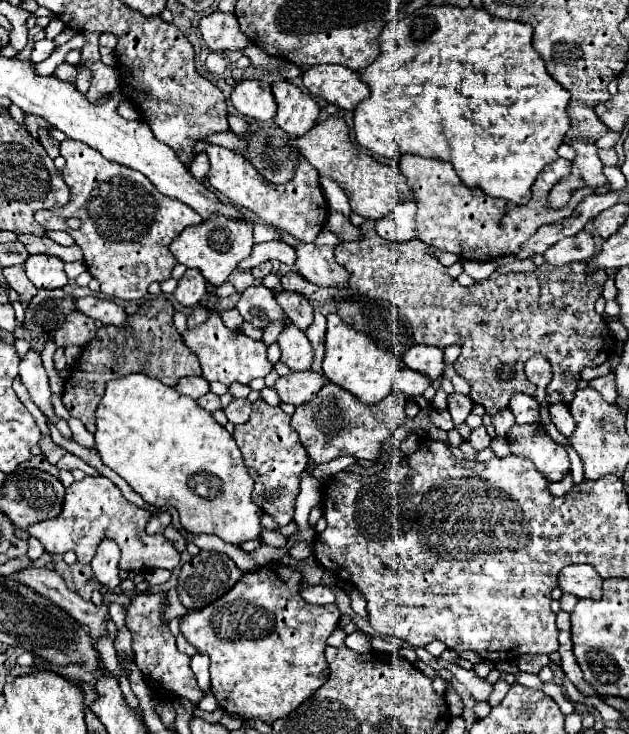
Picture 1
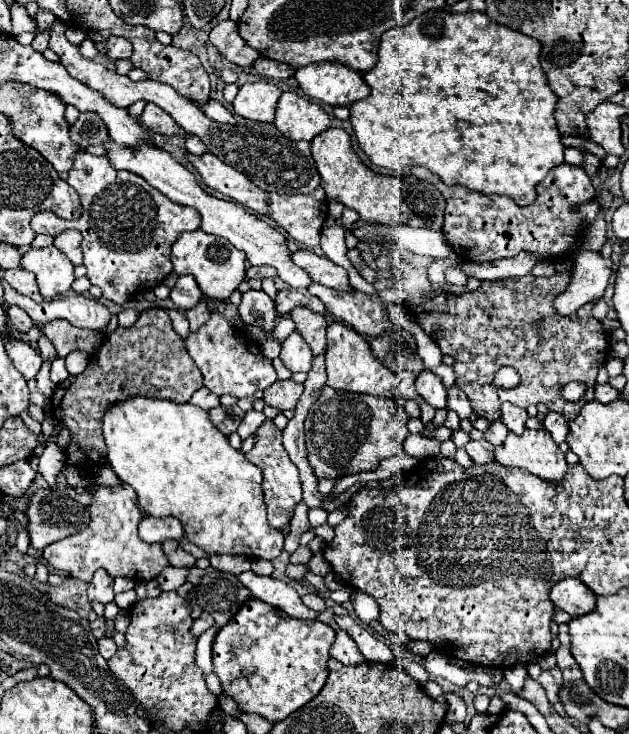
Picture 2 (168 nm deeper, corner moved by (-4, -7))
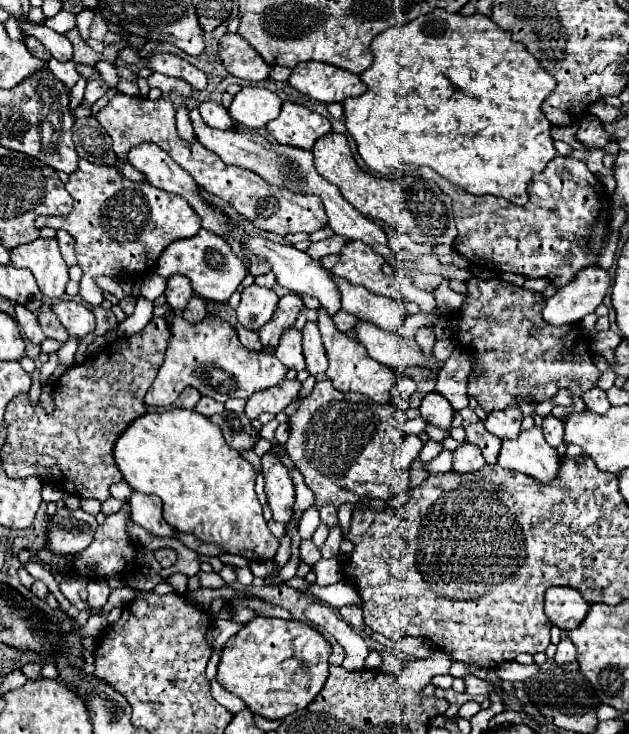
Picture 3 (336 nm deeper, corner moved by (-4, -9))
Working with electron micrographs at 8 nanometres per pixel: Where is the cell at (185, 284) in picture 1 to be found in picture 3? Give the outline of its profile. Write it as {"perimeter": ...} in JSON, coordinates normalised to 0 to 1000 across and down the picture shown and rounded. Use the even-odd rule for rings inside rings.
{"perimeter":[[[280,373],[267,379],[267,392],[264,392],[264,409],[277,422],[293,422],[299,409],[305,403],[305,392],[302,392],[302,381],[296,381],[293,376]]]}

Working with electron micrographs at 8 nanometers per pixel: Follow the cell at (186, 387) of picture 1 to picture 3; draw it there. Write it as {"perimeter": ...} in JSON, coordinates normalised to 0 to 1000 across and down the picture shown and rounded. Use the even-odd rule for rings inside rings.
{"perimeter":[[[318,542],[315,545],[315,550],[312,550],[312,556],[308,556],[312,561],[318,561],[321,567],[340,567],[340,564],[351,564],[356,561],[356,550],[350,548],[343,548],[343,545],[337,545],[337,542]]]}

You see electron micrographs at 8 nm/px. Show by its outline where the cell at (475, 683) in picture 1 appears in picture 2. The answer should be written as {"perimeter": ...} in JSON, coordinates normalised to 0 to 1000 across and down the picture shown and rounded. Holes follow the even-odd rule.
{"perimeter":[[[563,804],[563,807],[560,807],[560,826],[563,826],[566,839],[569,839],[582,853],[588,853],[591,847],[601,845],[601,823],[591,817],[591,812]]]}

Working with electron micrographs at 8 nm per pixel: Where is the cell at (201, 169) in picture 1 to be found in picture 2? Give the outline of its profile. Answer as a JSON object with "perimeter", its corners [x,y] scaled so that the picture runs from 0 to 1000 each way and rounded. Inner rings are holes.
{"perimeter":[[[299,185],[299,191],[296,191],[296,204],[299,204],[302,210],[308,210],[308,213],[324,213],[328,199],[318,193],[315,185]]]}

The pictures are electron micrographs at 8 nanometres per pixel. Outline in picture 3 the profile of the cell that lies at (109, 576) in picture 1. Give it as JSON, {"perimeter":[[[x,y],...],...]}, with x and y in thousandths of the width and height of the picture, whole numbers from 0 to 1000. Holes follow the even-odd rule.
{"perimeter":[[[146,787],[140,793],[140,828],[143,831],[153,831],[153,828],[162,828],[172,817],[172,809],[175,809],[175,801],[172,801],[172,793],[165,787]]]}

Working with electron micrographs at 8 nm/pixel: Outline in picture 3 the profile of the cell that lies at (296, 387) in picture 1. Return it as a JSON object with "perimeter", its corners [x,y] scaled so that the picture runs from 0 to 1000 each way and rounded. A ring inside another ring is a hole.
{"perimeter":[[[452,515],[445,518],[445,523],[401,537],[391,550],[391,564],[404,572],[417,561],[432,561],[432,564],[448,561],[464,548],[464,542],[477,534],[477,526],[480,523],[474,518]]]}

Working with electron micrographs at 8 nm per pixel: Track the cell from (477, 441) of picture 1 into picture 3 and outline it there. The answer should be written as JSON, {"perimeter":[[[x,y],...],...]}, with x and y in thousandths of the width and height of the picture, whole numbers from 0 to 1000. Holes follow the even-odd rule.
{"perimeter":[[[738,602],[731,605],[722,616],[719,616],[719,640],[728,646],[741,646],[741,643],[757,643],[763,638],[773,635],[769,621],[763,616],[763,610]]]}

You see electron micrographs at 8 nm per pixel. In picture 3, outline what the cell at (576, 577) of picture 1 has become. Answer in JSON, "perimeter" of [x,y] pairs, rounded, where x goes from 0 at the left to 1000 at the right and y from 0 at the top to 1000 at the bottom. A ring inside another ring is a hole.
{"perimeter":[[[881,798],[881,801],[871,801],[868,807],[865,834],[871,845],[893,858],[919,856],[928,839],[935,837],[935,828],[938,826],[928,820],[922,807],[916,807],[913,801]]]}

